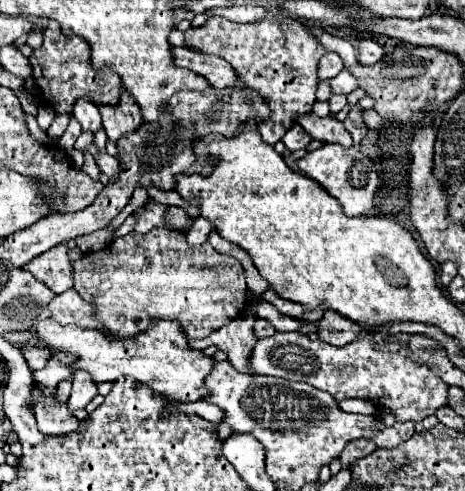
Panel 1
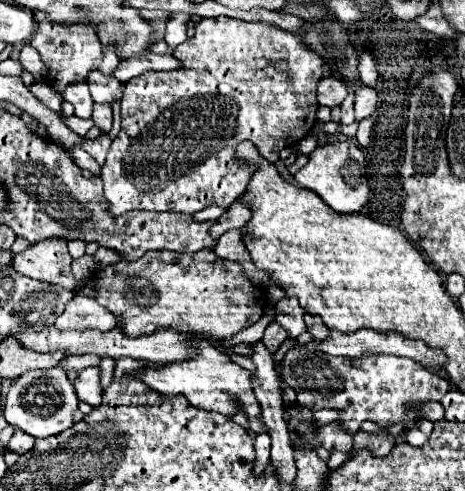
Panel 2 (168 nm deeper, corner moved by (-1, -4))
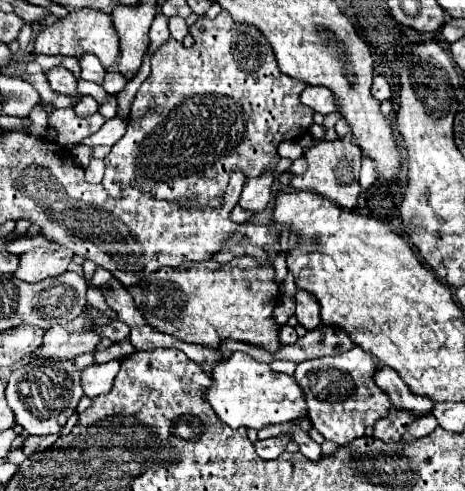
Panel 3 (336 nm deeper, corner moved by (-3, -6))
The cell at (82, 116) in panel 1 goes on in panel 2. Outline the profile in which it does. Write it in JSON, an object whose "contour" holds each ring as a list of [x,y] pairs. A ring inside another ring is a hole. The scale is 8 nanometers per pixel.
{"contour":[[[75,83],[67,87],[67,93],[63,93],[65,101],[75,105],[75,115],[81,119],[89,119],[93,113],[93,99],[89,93],[87,83]]]}

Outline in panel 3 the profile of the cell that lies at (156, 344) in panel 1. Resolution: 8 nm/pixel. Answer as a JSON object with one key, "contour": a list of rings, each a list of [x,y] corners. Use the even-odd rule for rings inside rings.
{"contour":[[[233,353],[215,367],[211,377],[213,387],[207,389],[207,401],[215,409],[217,417],[233,429],[243,425],[259,431],[267,425],[291,423],[309,415],[305,395],[291,375],[277,373],[267,363],[259,363],[245,353]]]}

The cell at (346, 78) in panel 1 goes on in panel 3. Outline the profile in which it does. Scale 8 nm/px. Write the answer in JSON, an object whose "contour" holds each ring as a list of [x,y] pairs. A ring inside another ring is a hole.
{"contour":[[[305,87],[299,95],[301,103],[321,115],[327,115],[327,113],[335,113],[335,103],[333,103],[333,93],[331,91],[325,91],[323,87]]]}

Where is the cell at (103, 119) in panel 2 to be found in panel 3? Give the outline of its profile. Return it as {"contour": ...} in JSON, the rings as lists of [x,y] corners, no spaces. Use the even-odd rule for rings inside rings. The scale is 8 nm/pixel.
{"contour":[[[111,95],[107,101],[103,101],[103,103],[99,105],[99,113],[101,113],[105,119],[115,117],[115,115],[117,115],[117,97]]]}

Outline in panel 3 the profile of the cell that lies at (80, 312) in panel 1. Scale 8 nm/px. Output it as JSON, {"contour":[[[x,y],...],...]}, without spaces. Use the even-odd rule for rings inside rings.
{"contour":[[[113,321],[109,327],[101,327],[101,337],[109,337],[113,343],[123,341],[129,337],[129,327],[125,327],[121,321]]]}

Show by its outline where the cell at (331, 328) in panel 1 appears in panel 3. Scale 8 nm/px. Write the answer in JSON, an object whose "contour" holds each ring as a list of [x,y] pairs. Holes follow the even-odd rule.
{"contour":[[[297,287],[295,301],[297,301],[297,311],[295,311],[297,321],[299,321],[307,331],[311,331],[313,327],[319,327],[319,325],[321,325],[321,317],[319,317],[317,299],[313,299],[313,295],[311,295],[309,291]]]}

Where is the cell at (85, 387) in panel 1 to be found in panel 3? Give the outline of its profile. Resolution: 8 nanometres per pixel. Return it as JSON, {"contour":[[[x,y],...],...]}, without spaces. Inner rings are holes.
{"contour":[[[109,361],[103,365],[89,365],[81,373],[81,383],[87,397],[97,397],[103,393],[109,393],[115,381],[115,375],[119,373],[119,361]]]}

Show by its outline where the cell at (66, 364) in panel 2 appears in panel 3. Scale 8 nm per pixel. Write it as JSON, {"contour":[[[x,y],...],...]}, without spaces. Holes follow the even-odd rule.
{"contour":[[[129,339],[125,341],[119,341],[119,343],[113,343],[109,349],[103,349],[103,351],[97,351],[95,353],[95,363],[105,363],[105,361],[111,361],[111,359],[125,359],[127,355],[131,355],[135,351],[135,347],[129,343]]]}

